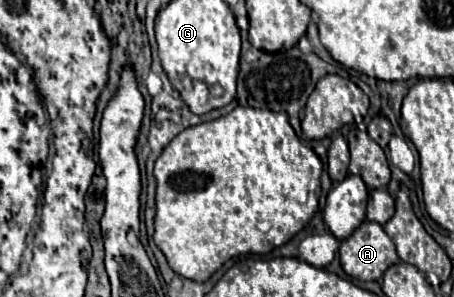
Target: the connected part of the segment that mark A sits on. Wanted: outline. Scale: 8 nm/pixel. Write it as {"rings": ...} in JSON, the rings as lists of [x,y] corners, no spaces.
{"rings":[[[362,221],[360,227],[340,241],[340,263],[346,275],[360,281],[380,281],[382,273],[396,265],[398,253],[380,223]]]}

